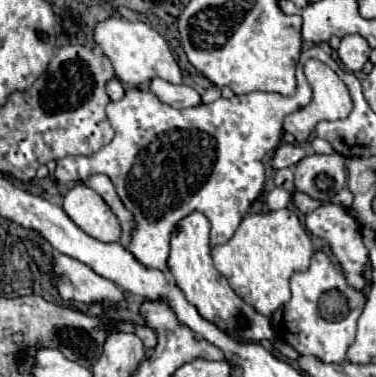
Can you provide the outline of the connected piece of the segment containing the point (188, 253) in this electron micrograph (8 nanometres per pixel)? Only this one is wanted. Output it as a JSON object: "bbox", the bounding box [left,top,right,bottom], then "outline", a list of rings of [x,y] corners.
{"bbox":[168,213,276,343],"outline":[[[192,213],[184,217],[178,225],[178,231],[172,235],[170,241],[170,259],[168,269],[176,281],[176,285],[182,289],[184,297],[190,305],[198,309],[198,313],[220,327],[226,335],[240,343],[260,343],[260,341],[272,341],[276,337],[276,331],[272,327],[270,317],[260,315],[254,307],[244,303],[228,285],[228,281],[216,271],[212,257],[210,257],[210,223],[202,213]]]}

